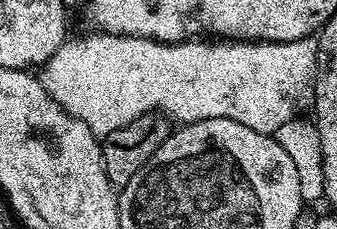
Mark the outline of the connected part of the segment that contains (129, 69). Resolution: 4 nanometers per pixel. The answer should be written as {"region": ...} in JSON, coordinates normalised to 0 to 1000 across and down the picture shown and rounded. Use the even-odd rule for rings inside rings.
{"region":[[[273,135],[267,153],[249,153],[220,170],[199,166],[196,183],[175,210],[184,223],[184,284],[231,284],[231,493],[223,507],[234,515],[255,550],[267,528],[291,546],[291,528],[315,528],[315,590],[332,572],[353,568],[356,555],[377,550],[392,524],[412,515],[445,489],[481,489],[507,515],[522,511],[534,537],[564,541],[576,528],[602,528],[617,515],[677,515],[700,537],[724,537],[724,555],[748,555],[748,572],[798,581],[813,590],[825,555],[840,550],[855,524],[881,515],[896,472],[917,463],[932,432],[932,336],[944,323],[944,188],[932,162],[905,162],[878,170],[855,188],[828,179],[685,179],[680,170],[629,170],[617,192],[599,170],[567,170],[537,183],[475,183],[439,175],[433,162],[368,157],[362,148],[306,144],[300,135]],[[326,441],[338,441],[338,546],[326,546]],[[315,459],[315,511],[291,511],[291,476]]]}

